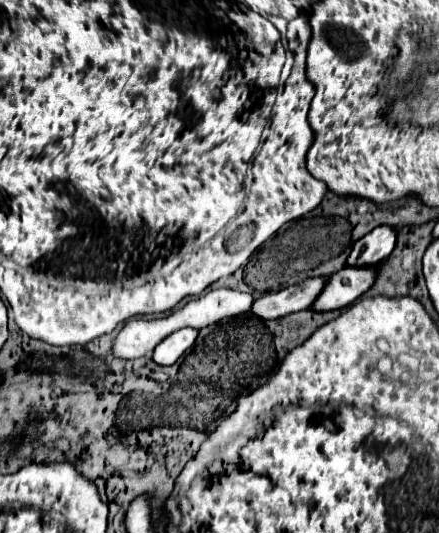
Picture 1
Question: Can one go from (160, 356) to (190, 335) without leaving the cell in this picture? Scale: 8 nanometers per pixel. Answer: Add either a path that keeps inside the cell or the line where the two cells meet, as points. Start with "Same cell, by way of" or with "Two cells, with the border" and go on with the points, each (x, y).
Same cell, by way of (184, 344)

